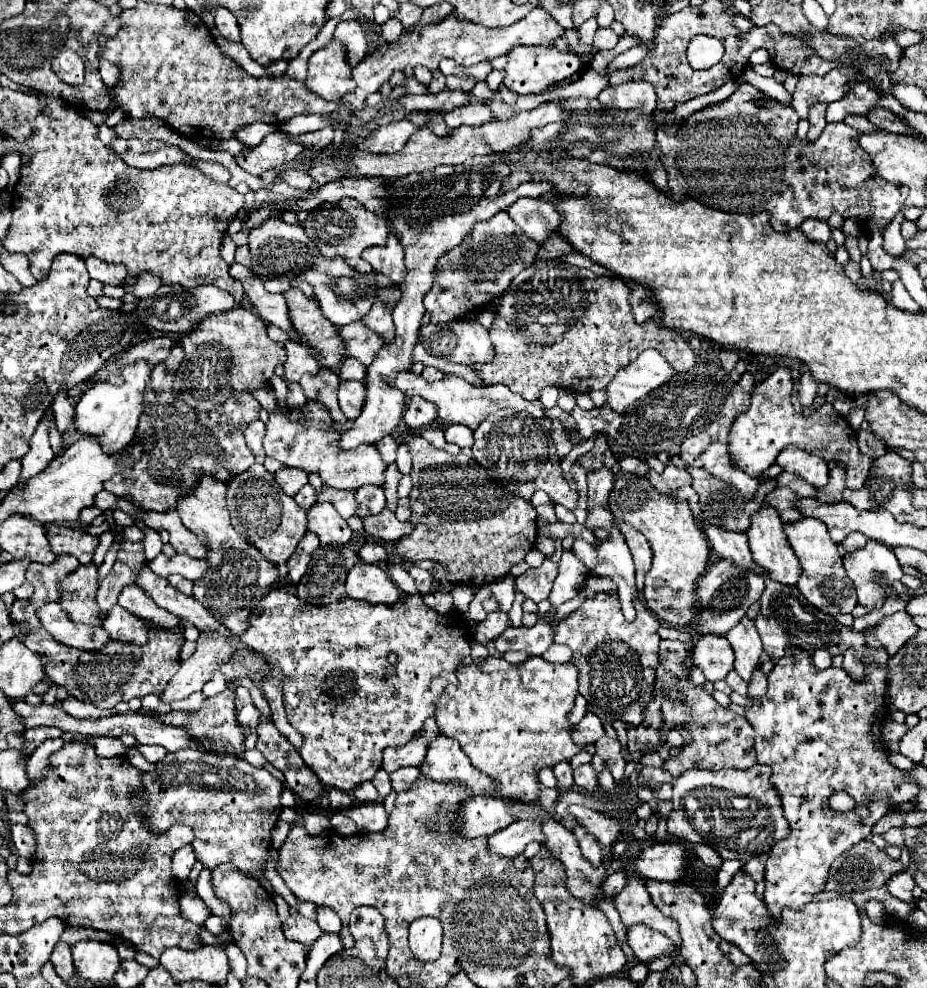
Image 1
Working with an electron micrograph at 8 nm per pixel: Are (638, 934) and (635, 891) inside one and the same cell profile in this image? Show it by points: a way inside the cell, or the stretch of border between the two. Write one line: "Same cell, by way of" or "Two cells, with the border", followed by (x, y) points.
Two cells, with the border (628, 928), (636, 924), (646, 925), (647, 927), (650, 927), (651, 929), (654, 929), (655, 931), (658, 931), (659, 933), (666, 935), (677, 947)

